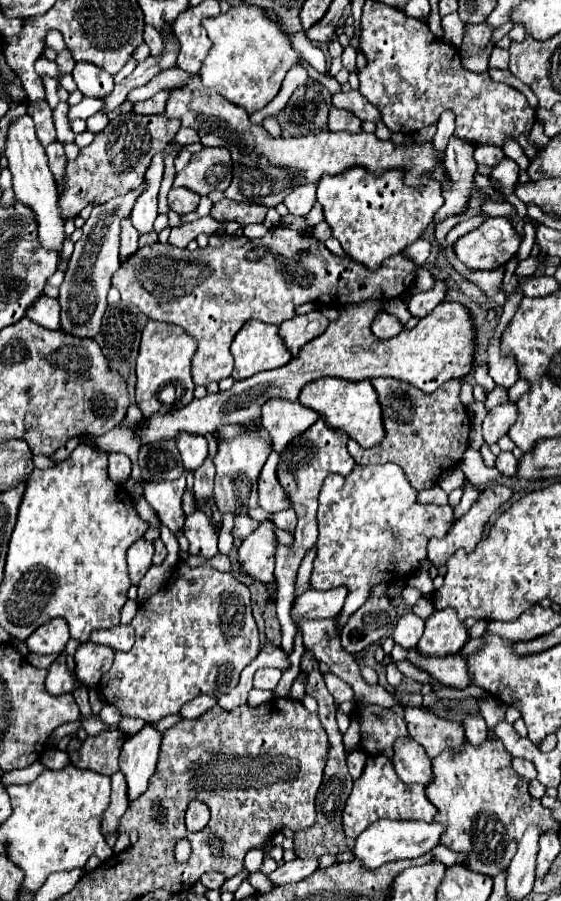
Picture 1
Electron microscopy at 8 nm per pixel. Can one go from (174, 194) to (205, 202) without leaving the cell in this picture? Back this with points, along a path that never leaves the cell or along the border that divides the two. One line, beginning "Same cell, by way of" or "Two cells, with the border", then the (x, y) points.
Two cells, with the border (181, 216), (194, 212), (197, 209), (200, 202), (200, 196)

